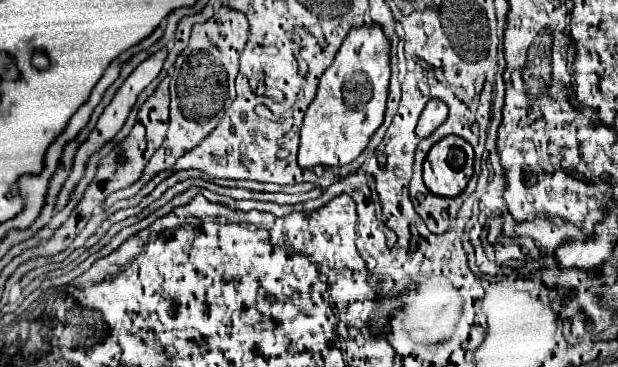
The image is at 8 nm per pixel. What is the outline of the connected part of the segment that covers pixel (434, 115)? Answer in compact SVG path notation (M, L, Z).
M437 98L429 100L423 114L421 114L421 118L419 118L415 134L419 138L429 136L437 126L441 126L441 122L445 122L445 118L447 118L447 106L443 102L439 102Z

